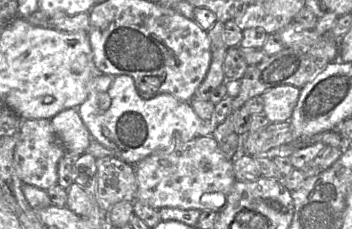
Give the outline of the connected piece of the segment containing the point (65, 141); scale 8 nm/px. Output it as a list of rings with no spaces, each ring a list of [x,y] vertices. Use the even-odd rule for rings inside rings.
[[[76,108],[59,112],[50,122],[67,155],[76,158],[85,153],[92,137]]]

